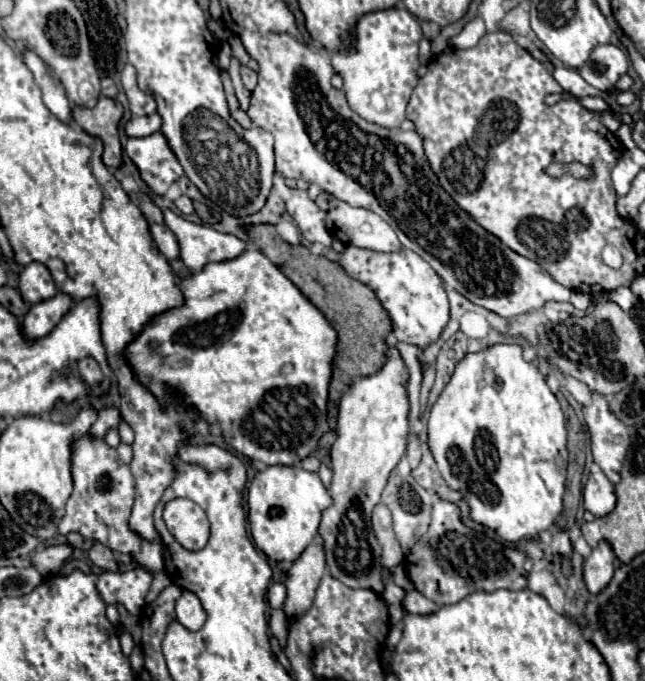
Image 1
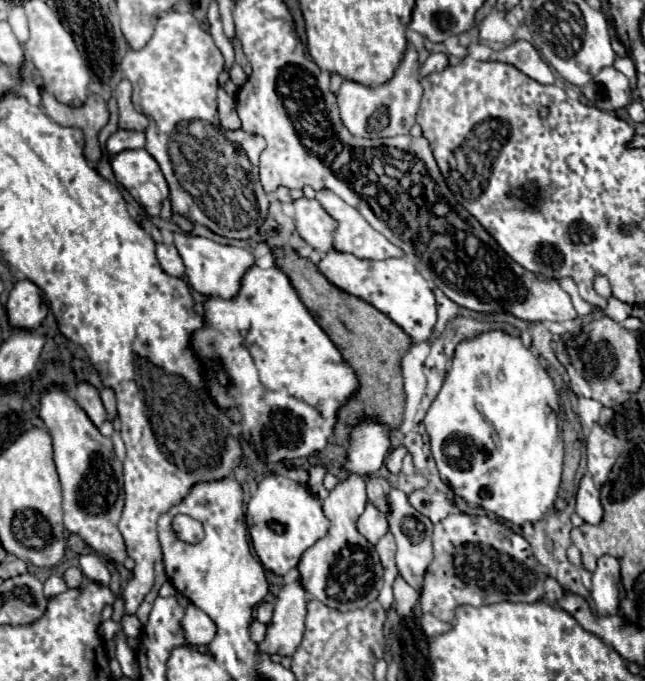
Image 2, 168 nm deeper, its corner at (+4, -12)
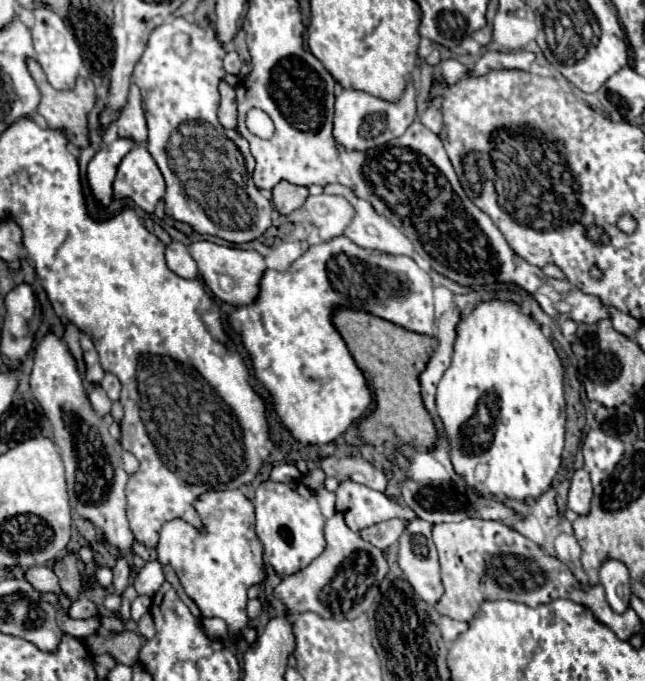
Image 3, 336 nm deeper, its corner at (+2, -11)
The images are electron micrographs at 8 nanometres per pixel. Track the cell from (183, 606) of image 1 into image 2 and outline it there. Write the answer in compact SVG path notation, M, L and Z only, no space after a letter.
M189 604L185 608L185 616L181 620L181 630L185 634L185 640L193 646L203 646L203 644L209 644L215 636L215 624L213 620L203 612L199 610L197 606Z

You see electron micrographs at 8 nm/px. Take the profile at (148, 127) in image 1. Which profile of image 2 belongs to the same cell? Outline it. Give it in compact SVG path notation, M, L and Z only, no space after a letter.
M117 130L107 140L107 150L111 156L129 148L143 148L143 146L145 146L145 132L137 132L137 130Z

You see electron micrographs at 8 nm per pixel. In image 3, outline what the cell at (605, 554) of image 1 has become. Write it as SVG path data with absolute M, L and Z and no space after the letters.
M609 559L601 567L601 585L605 587L607 601L615 613L625 613L629 607L629 571L621 561Z

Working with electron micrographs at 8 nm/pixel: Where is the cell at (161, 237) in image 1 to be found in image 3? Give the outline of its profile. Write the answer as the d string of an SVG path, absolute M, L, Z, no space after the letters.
M173 241L167 245L167 251L165 251L165 257L167 257L167 265L173 273L181 275L183 279L195 279L195 275L199 275L199 269L197 269L197 263L195 259L189 255L189 249L187 245L179 243L179 241Z

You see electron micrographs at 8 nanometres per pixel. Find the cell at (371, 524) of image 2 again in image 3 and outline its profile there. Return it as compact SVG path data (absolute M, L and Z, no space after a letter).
M351 479L341 481L335 495L337 495L335 509L345 513L345 523L351 531L361 531L369 525L375 525L393 517L405 517L409 521L417 517L415 511L411 511L409 507L401 507L389 501L383 493L373 491L365 485L359 485Z

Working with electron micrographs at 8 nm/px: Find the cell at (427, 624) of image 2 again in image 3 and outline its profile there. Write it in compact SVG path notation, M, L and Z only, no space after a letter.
M441 617L439 621L439 631L443 635L445 641L455 641L461 633L465 633L469 629L467 623L461 623L461 621L453 621L449 617Z

